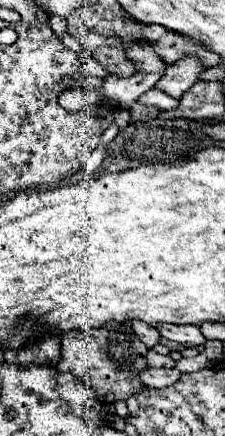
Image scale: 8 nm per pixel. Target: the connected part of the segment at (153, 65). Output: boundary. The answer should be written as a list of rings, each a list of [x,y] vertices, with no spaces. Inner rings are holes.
[[[146,39],[140,41],[140,43],[132,43],[130,49],[128,49],[128,57],[134,61],[138,71],[160,73],[160,75],[164,75],[164,71],[166,71],[166,65],[154,53],[154,45],[148,43]]]

